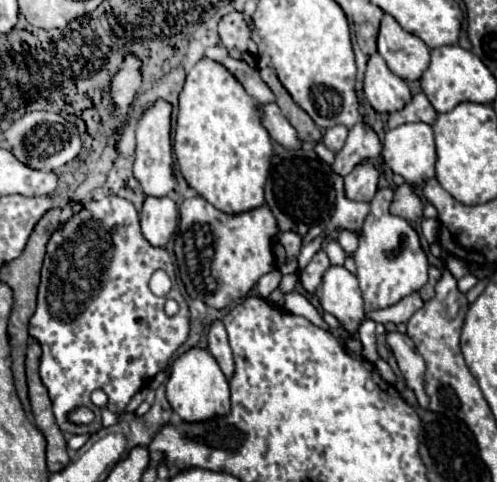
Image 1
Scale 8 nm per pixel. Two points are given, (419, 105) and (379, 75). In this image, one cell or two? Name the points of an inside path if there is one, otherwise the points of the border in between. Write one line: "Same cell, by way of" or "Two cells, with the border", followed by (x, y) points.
Two cells, with the border (386, 116), (403, 109), (412, 99), (414, 92)

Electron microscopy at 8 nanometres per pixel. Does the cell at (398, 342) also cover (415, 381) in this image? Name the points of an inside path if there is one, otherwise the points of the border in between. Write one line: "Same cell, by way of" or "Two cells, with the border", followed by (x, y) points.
Same cell, by way of (410, 362)

